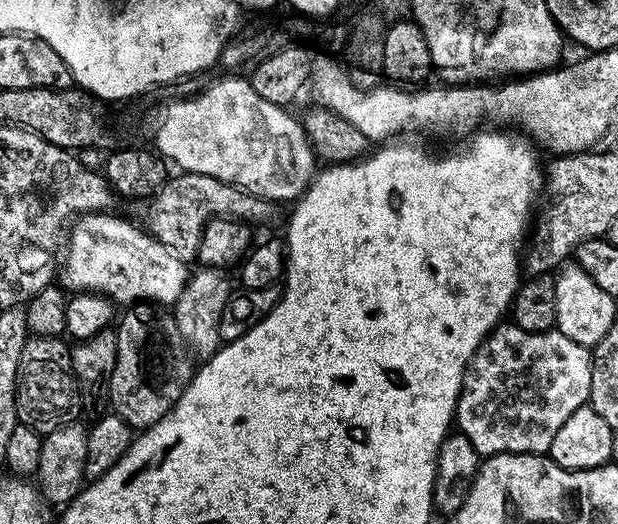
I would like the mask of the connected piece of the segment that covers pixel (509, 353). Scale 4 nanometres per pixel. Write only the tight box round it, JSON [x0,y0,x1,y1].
[456,322,592,457]

